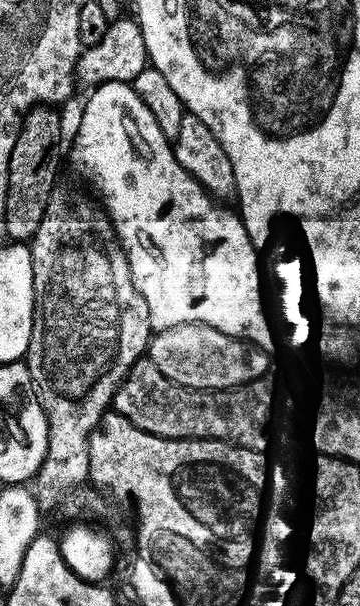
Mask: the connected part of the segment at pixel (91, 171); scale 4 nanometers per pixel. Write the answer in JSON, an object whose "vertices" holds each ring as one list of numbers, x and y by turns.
{"vertices":[[108,81,96,86,90,93,93,94,86,99,85,110,81,113,81,122,77,125,77,138,73,141,73,161,87,176,93,177,98,191,101,192,102,198,100,197,100,200,103,202,103,208,112,219,113,229,117,233,121,245,125,248,125,254,131,267,131,279,135,283,139,295,143,295,143,299,147,303,150,326,157,331,170,329,176,325,215,327,219,331,223,331,223,335,240,337,246,342,256,345,257,348,264,349,270,355,276,354,276,349,301,349,309,340,310,344,314,340,315,332,313,333,313,317,309,314,308,307,305,306,305,297,307,301,306,286,304,284,301,284,302,286,281,285,274,291,273,298,269,301,269,289,265,286,264,275,261,274,260,259,262,260,262,258,259,256,258,249,251,243,240,216,234,210,232,213,231,210,224,209,221,206,224,204,218,203,210,197,208,191,190,173,183,171,183,167,179,167,173,154,170,138,165,137,163,131,159,131,159,123,155,123,155,115,151,115,151,111,147,111,147,107,143,107,143,99,139,99,139,95,135,95,132,84,128,81]]}

